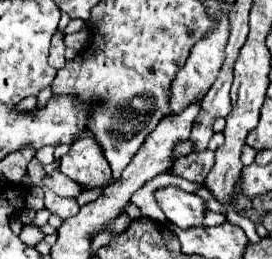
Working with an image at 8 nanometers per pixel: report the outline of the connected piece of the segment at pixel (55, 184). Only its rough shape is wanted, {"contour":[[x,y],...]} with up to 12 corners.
{"contour":[[62,172],[46,176],[44,184],[58,196],[76,198],[84,190]]}

